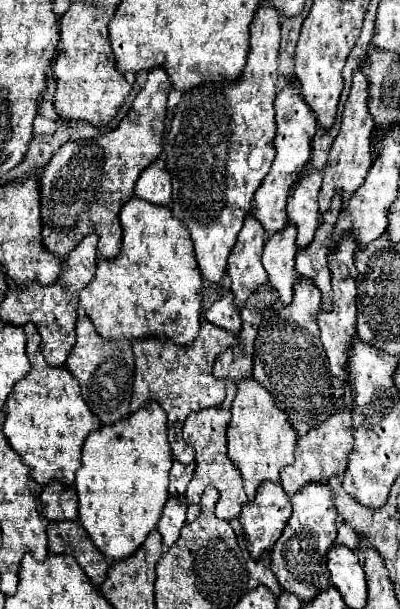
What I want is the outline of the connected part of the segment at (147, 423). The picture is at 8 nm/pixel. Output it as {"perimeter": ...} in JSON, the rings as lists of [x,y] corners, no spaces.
{"perimeter":[[[155,401],[87,435],[81,467],[75,475],[79,521],[107,559],[129,557],[139,549],[149,531],[157,527],[169,497],[167,485],[171,465],[173,455],[167,439],[167,413],[161,405],[155,405]]]}

